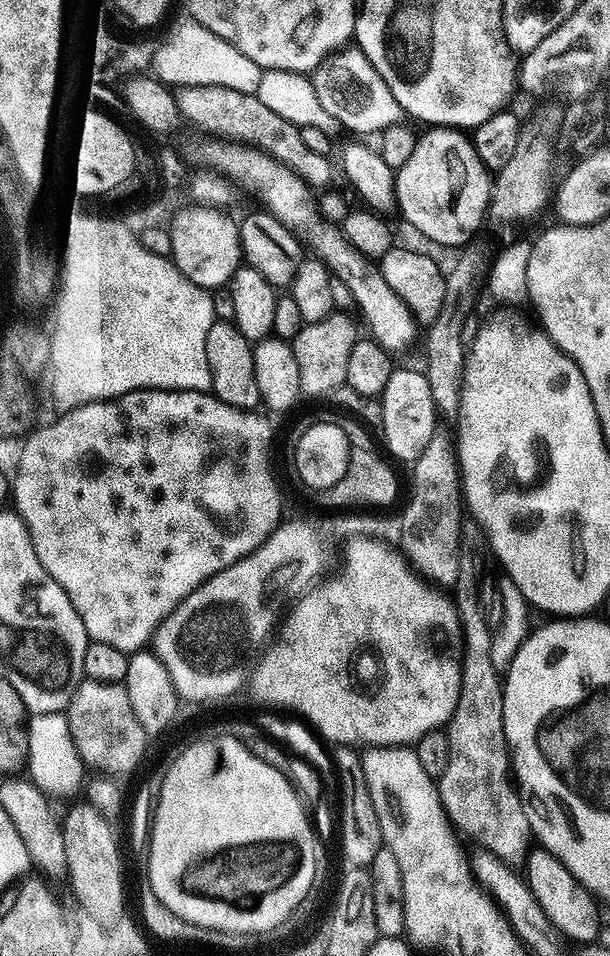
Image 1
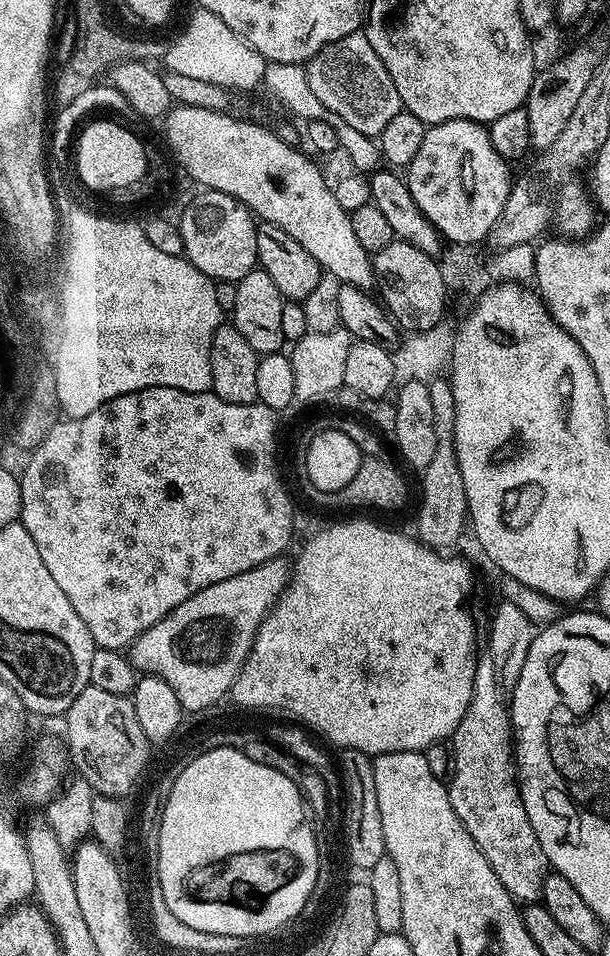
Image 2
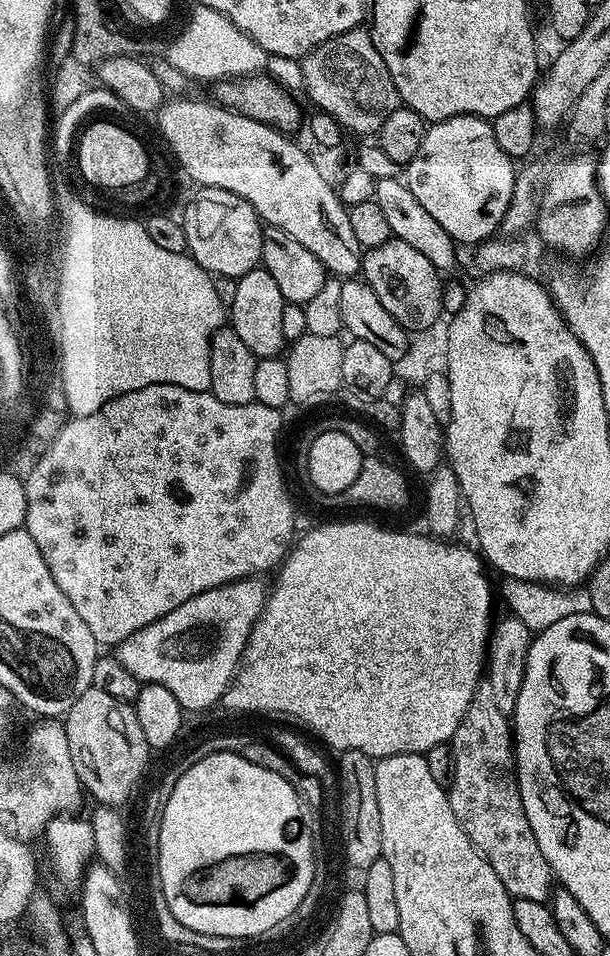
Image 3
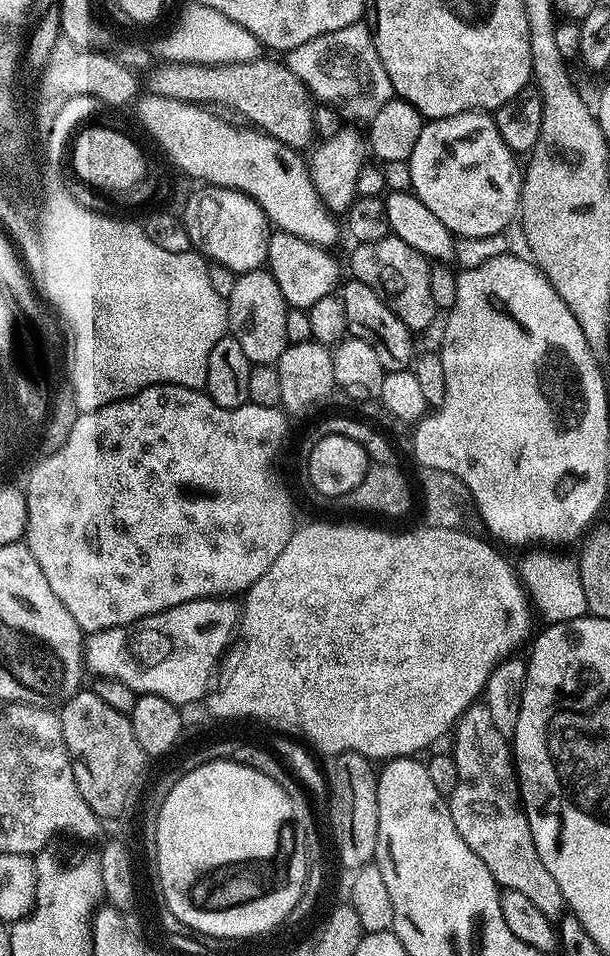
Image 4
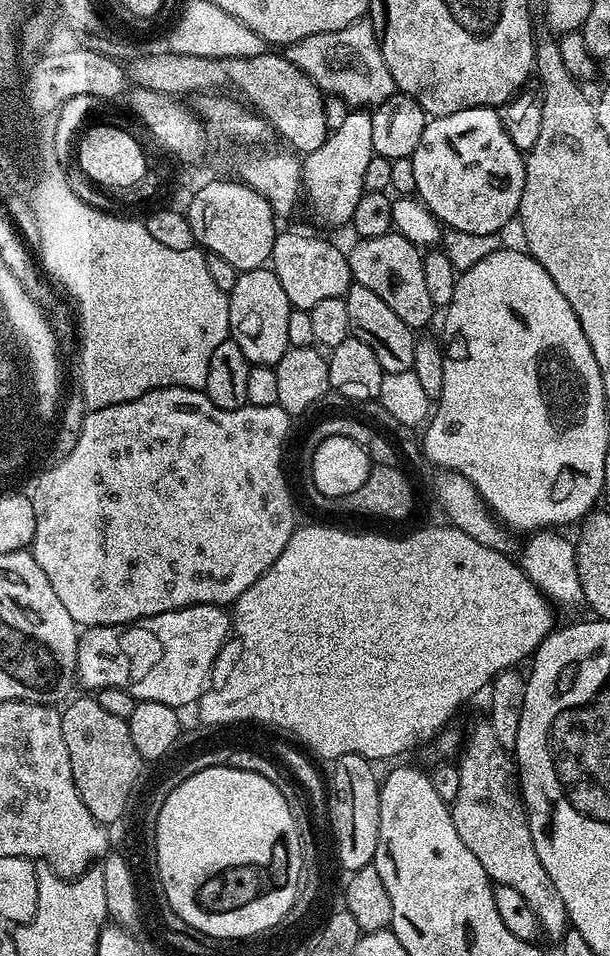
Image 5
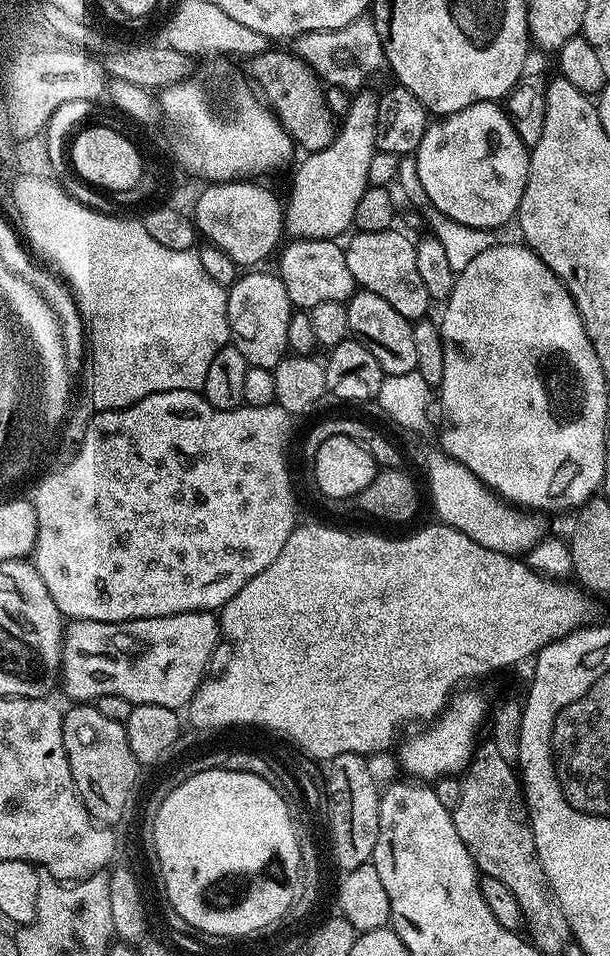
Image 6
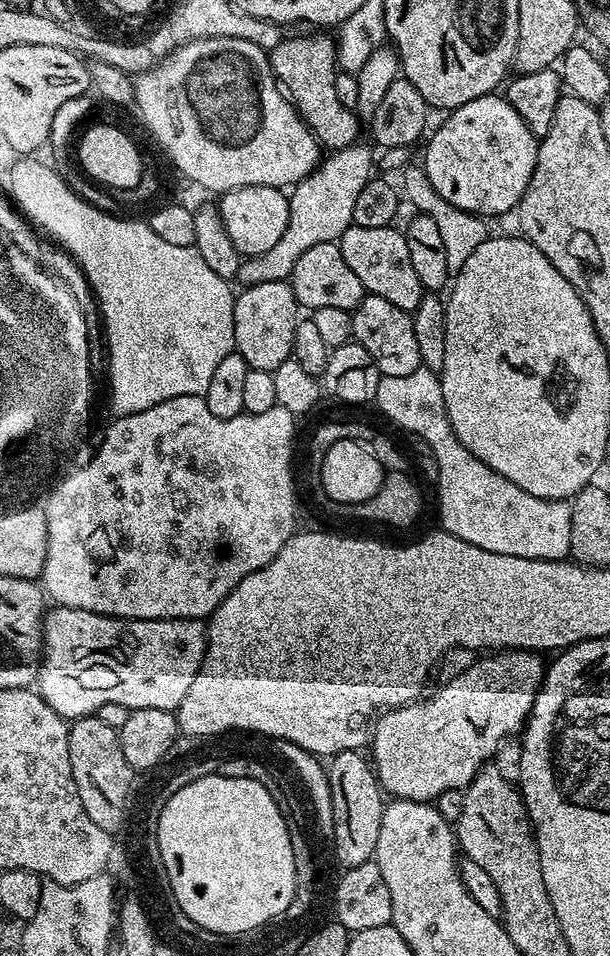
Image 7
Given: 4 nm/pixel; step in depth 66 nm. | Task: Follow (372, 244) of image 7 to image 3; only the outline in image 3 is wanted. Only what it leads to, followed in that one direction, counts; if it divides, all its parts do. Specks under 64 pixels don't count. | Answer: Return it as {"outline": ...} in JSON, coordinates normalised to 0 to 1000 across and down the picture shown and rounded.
{"outline":[[[639,250],[626,253],[626,257],[602,260],[593,268],[593,291],[620,308],[620,316],[639,324],[639,328],[670,348],[680,349],[711,340],[728,326],[725,320],[725,286],[715,281],[711,274],[679,262],[679,257],[666,257],[666,253]]]}

